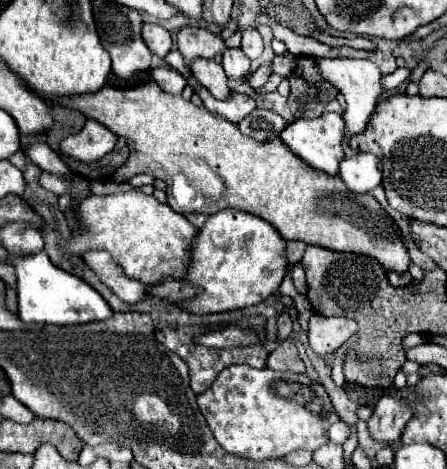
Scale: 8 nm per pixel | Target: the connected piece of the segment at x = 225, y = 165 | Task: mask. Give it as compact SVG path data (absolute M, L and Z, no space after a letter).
M154 81L134 87L134 89L114 89L102 87L96 95L80 95L80 97L66 97L58 101L64 107L72 107L82 111L88 119L96 119L106 125L118 137L124 137L130 147L128 161L116 171L114 181L126 183L134 175L148 173L154 179L160 179L168 187L168 201L170 207L182 215L188 213L216 213L226 207L242 209L252 213L264 221L268 221L280 237L286 241L304 241L308 245L326 247L338 253L356 253L366 255L382 263L384 271L406 273L412 265L408 249L402 241L402 233L392 221L392 217L382 209L382 205L374 199L374 195L364 193L358 195L350 191L344 181L334 175L326 175L320 171L310 169L302 159L294 157L294 153L276 137L272 141L260 143L248 135L242 135L234 123L216 119L204 107L196 107L186 101L182 95L164 93Z

